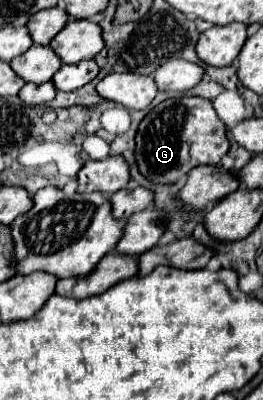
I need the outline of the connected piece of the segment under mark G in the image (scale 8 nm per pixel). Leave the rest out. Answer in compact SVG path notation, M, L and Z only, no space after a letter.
M172 97L156 105L140 123L136 133L136 161L140 173L154 183L184 181L188 171L198 165L216 165L228 153L226 127L220 121L212 101L204 97Z

